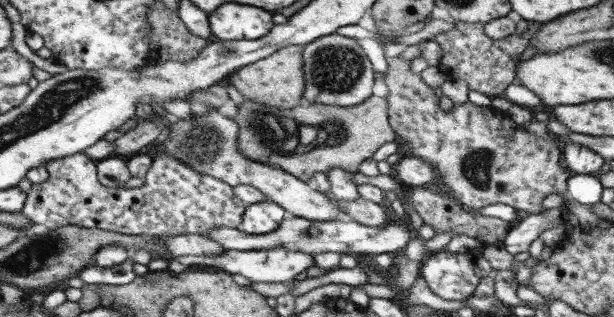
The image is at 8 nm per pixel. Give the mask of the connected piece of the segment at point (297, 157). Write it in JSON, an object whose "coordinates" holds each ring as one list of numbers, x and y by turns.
{"coordinates":[[371,95,348,108,302,103,290,109,278,109,249,99,236,106,238,113,232,119,239,127,238,151,248,159,283,169,308,183,312,182,312,173,320,171,327,175,330,168,355,173,361,161,395,138,388,123,387,101,378,96]]}

